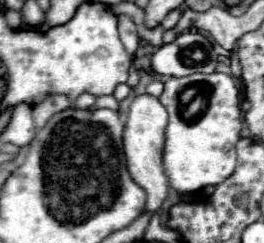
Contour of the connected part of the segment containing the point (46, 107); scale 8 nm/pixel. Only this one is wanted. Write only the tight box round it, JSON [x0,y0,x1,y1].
[32,95,70,129]

